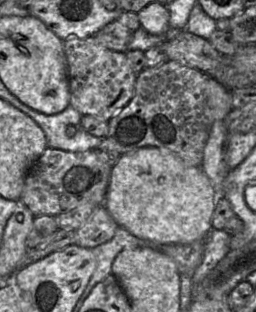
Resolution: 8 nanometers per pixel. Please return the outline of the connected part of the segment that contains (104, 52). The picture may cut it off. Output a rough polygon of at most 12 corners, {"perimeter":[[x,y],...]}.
{"perimeter":[[63,41],[69,106],[109,121],[132,99],[125,53]]}

